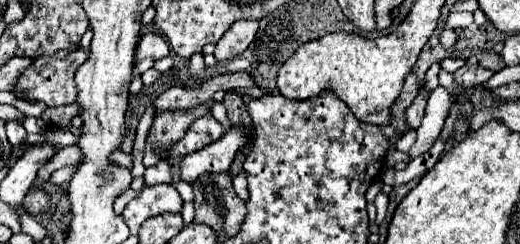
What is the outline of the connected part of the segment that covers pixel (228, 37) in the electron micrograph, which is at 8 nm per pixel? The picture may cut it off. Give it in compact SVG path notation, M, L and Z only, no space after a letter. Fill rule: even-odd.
M235 21L229 31L219 39L215 47L215 59L217 61L229 61L239 57L249 43L255 39L255 33L259 29L257 21Z

